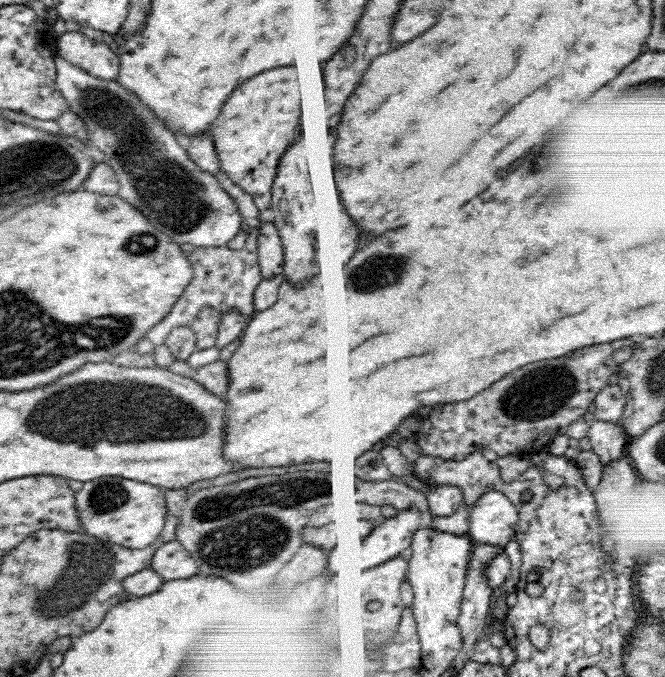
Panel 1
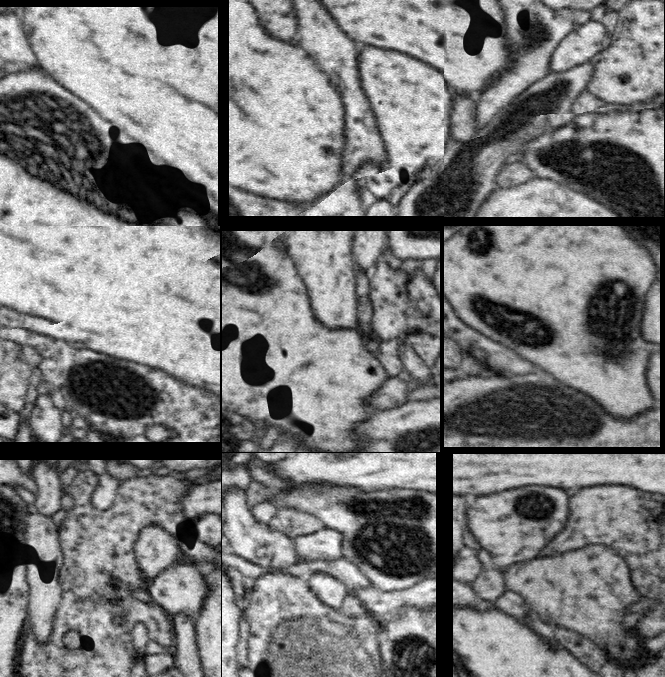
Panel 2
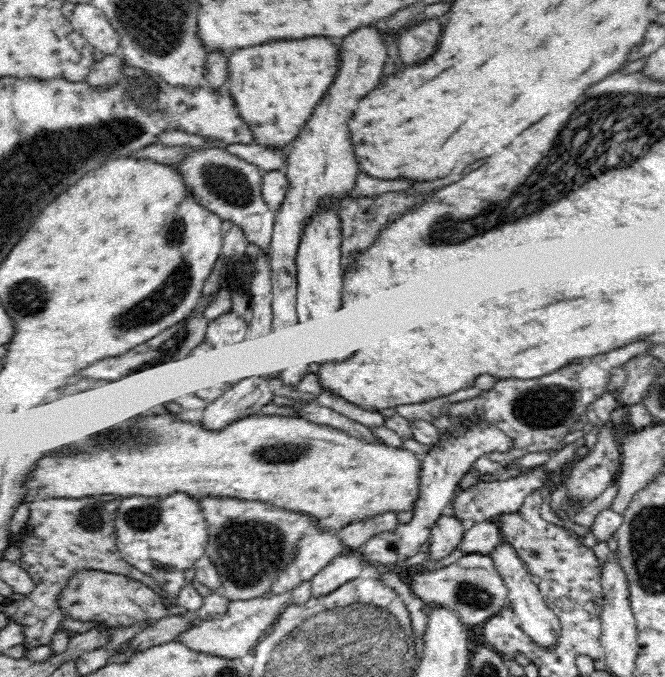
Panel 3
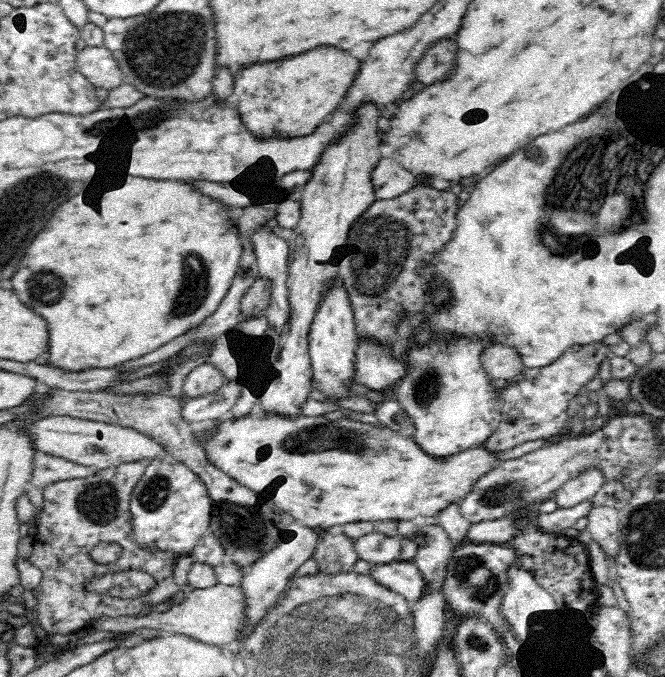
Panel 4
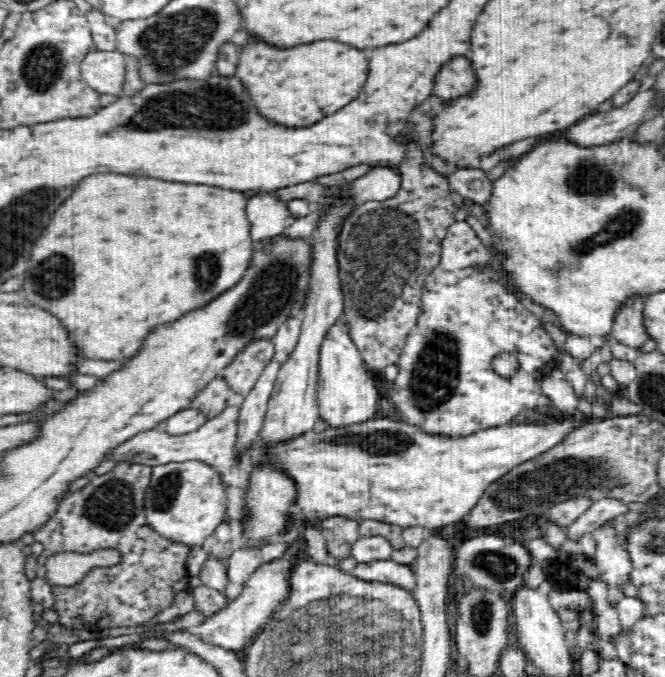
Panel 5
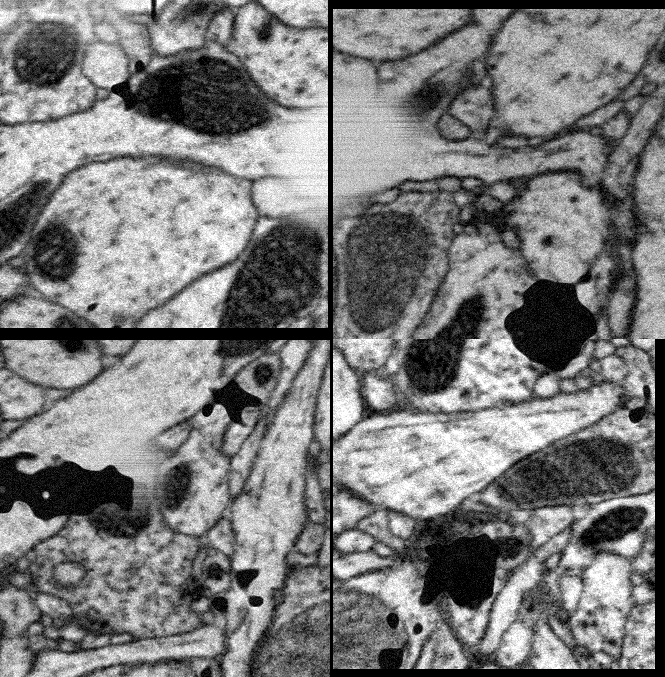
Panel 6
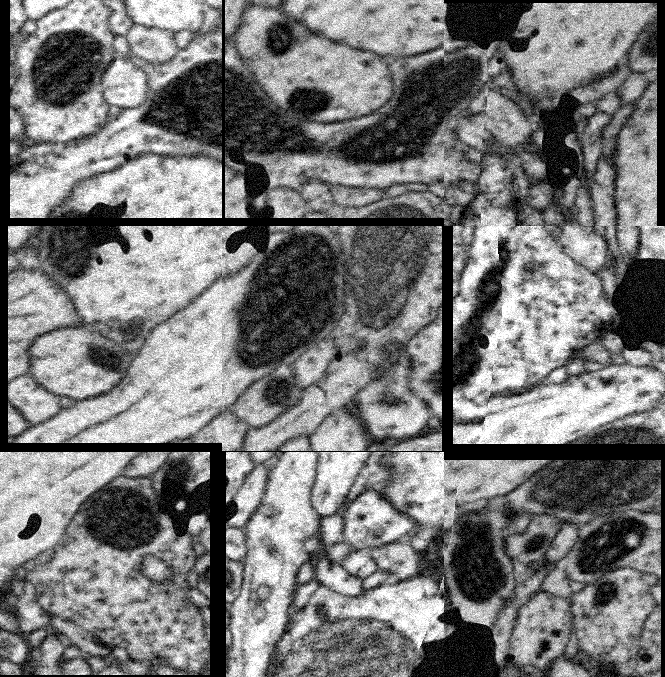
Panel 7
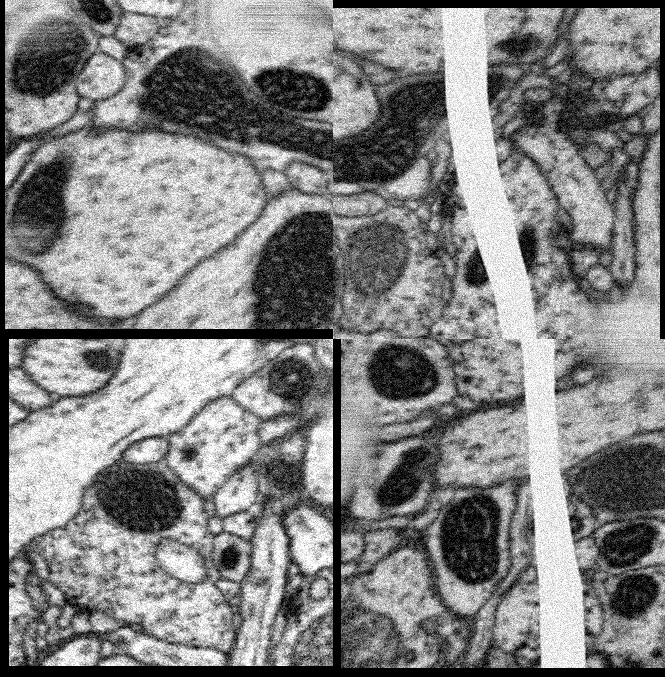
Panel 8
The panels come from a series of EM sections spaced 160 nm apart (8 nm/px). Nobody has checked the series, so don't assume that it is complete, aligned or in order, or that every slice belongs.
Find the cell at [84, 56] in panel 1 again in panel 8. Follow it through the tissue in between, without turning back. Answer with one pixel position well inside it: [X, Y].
[101, 76]

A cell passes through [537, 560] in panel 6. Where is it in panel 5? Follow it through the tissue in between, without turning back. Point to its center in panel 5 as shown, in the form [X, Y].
[601, 511]

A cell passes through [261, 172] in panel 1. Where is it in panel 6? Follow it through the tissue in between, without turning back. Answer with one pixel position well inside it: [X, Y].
[305, 68]

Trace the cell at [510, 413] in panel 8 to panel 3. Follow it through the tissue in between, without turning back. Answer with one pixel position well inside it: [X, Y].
[345, 481]

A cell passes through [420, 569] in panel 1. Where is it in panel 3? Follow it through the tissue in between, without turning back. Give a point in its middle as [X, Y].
[447, 652]

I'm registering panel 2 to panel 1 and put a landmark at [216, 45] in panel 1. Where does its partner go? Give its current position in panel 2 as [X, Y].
[454, 32]

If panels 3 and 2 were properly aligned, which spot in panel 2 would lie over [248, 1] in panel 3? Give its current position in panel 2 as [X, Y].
[434, 19]

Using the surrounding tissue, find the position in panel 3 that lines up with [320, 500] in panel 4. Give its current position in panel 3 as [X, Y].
[331, 508]

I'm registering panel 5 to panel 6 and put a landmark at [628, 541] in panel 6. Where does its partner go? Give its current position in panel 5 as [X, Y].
[639, 549]

